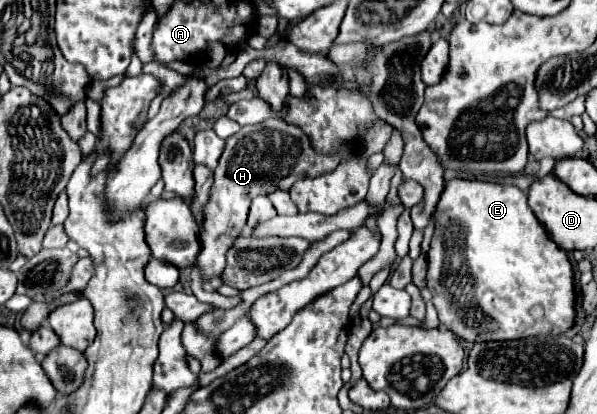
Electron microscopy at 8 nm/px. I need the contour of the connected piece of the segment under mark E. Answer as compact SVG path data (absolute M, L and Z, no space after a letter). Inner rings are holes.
M449 180L445 184L445 190L441 194L441 200L437 204L437 210L433 214L435 220L435 234L431 240L431 248L427 252L427 288L431 290L433 298L431 302L437 308L439 324L451 330L459 340L467 342L491 342L491 340L517 340L517 338L529 338L529 336L541 336L541 334L565 334L575 326L575 304L577 304L577 292L575 292L575 274L573 266L569 262L569 256L563 248L559 248L545 232L545 228L539 224L531 208L527 206L527 196L517 186L507 184L493 184L493 182L479 182L479 180Z

